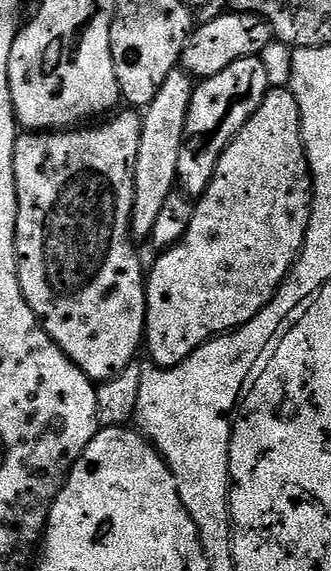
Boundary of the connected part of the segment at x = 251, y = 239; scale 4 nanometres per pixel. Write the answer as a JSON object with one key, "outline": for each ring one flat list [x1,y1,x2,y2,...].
{"outline":[[289,87,271,88,266,93,264,102,252,114,250,121,234,136,234,141,224,150,220,162,216,166,216,174,203,196,197,197,194,213,192,214,192,226,188,226,188,234,171,248,165,249,159,255,154,267,149,269,146,277,146,334,144,337,145,351,150,351,150,356,159,368,174,368,180,362,194,353,201,344,213,340,215,336,233,332,242,324,247,324,264,306,268,306,270,299,278,292,278,287,286,280,290,273,290,267,298,260,302,252,304,238,310,221,310,211,314,205,314,177,310,175,310,163,306,157,306,144,302,141,302,115,300,106,296,106,296,98,290,93]]}

